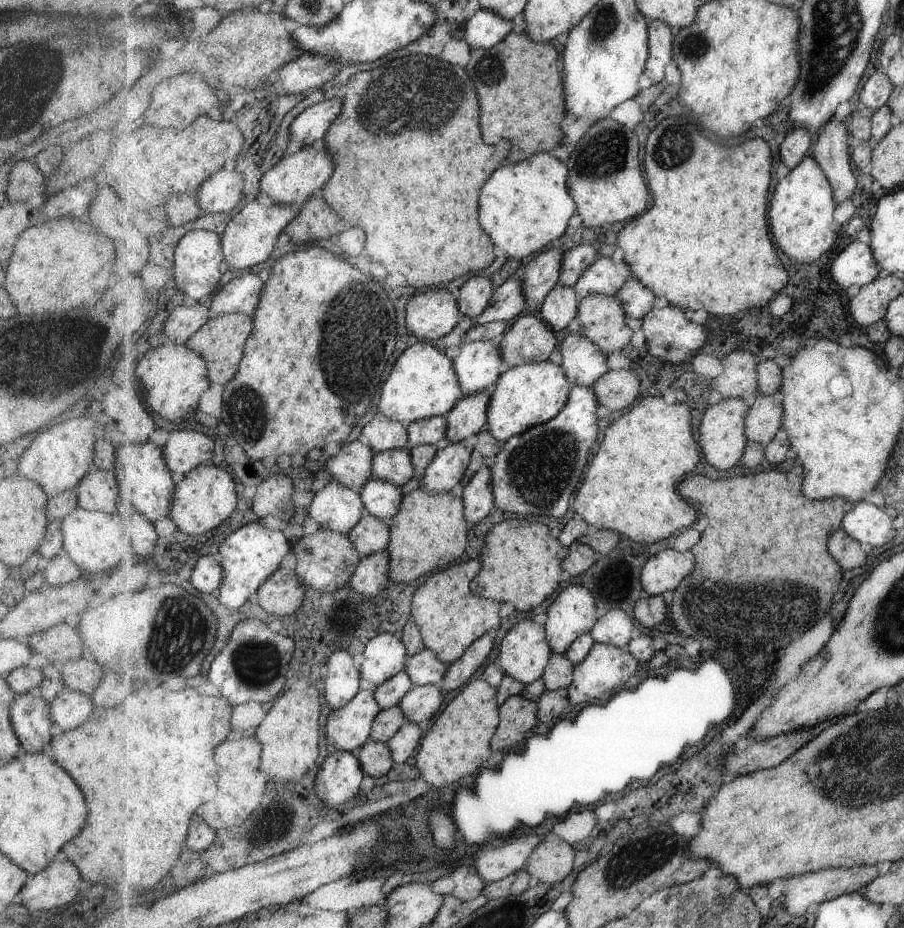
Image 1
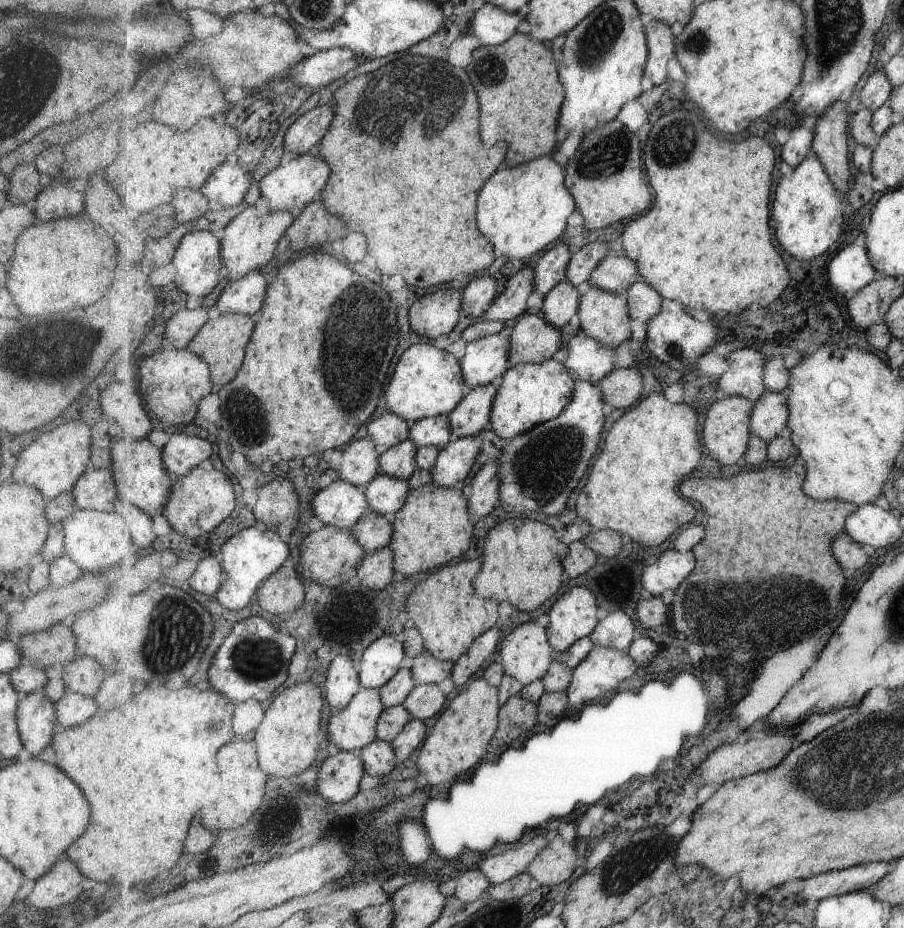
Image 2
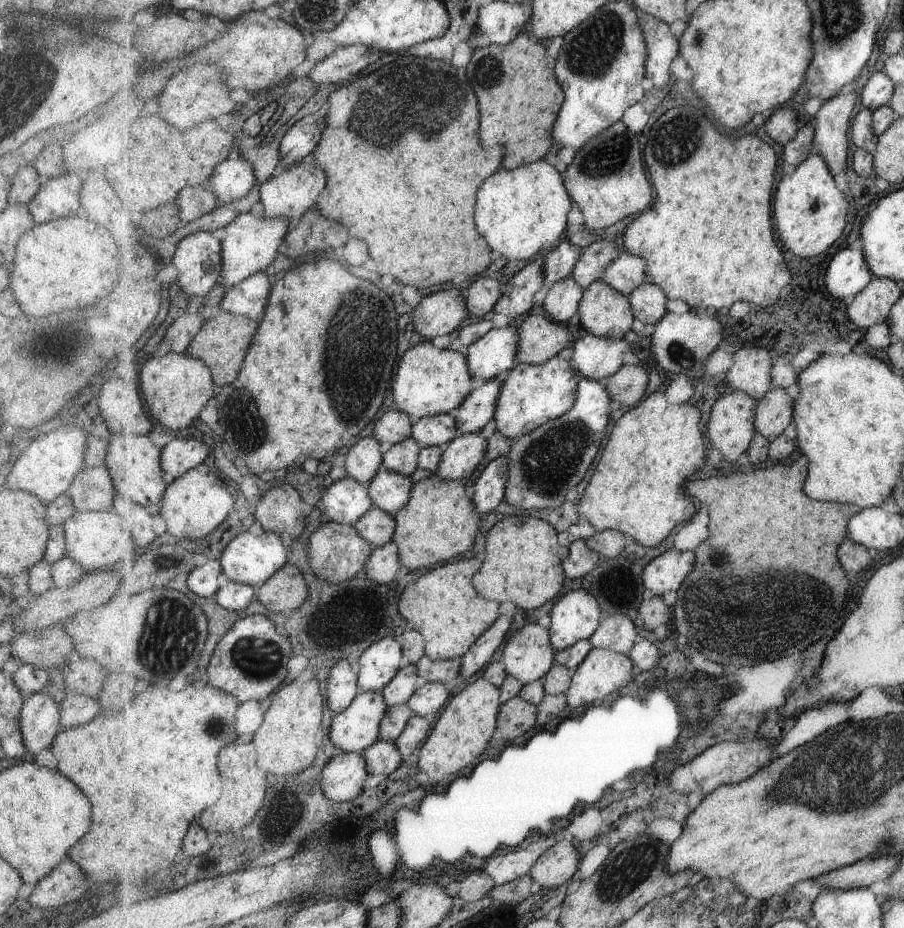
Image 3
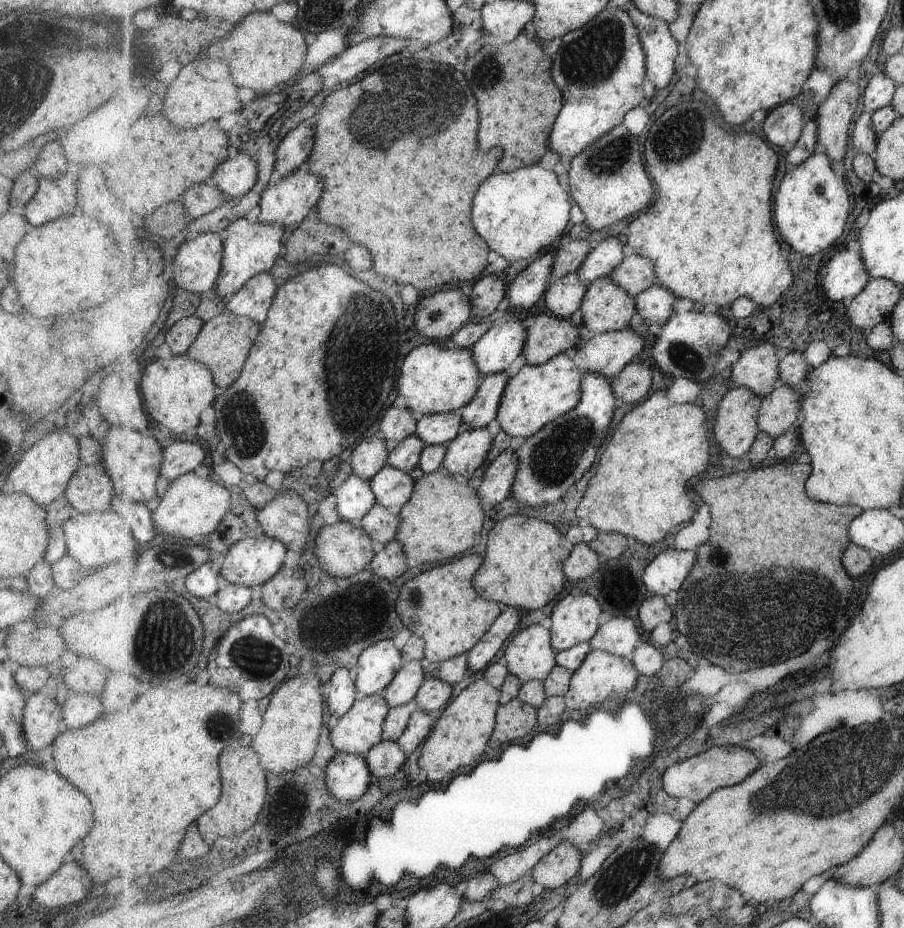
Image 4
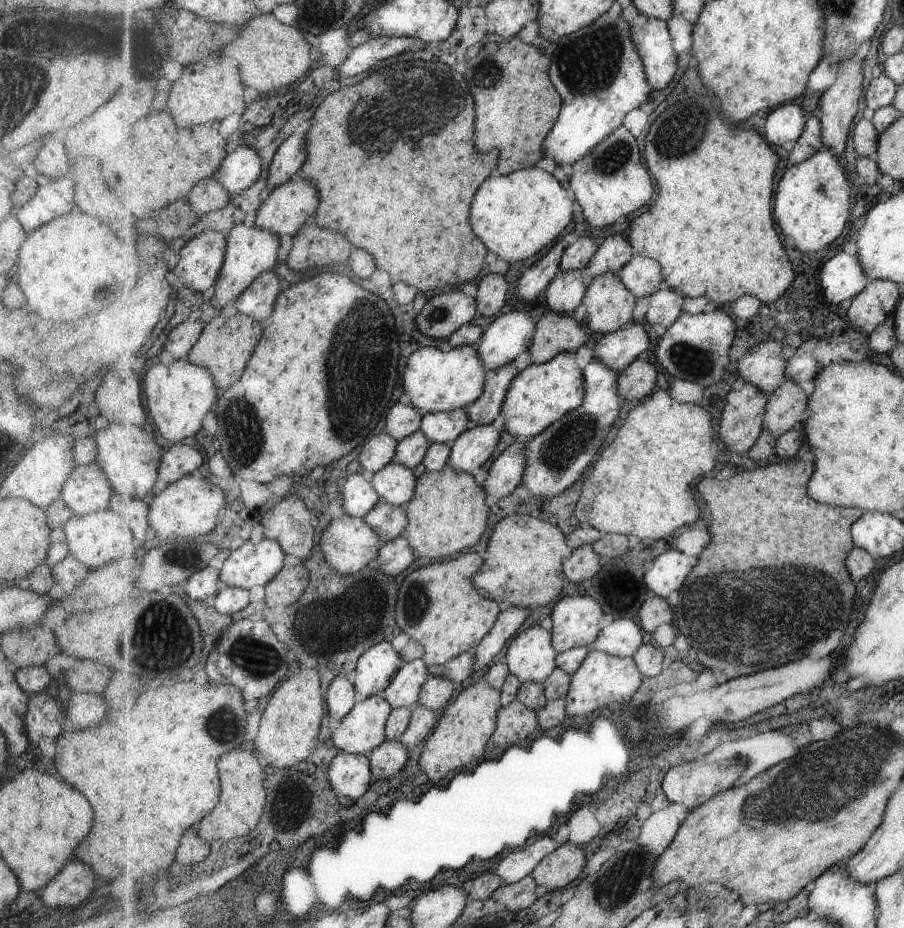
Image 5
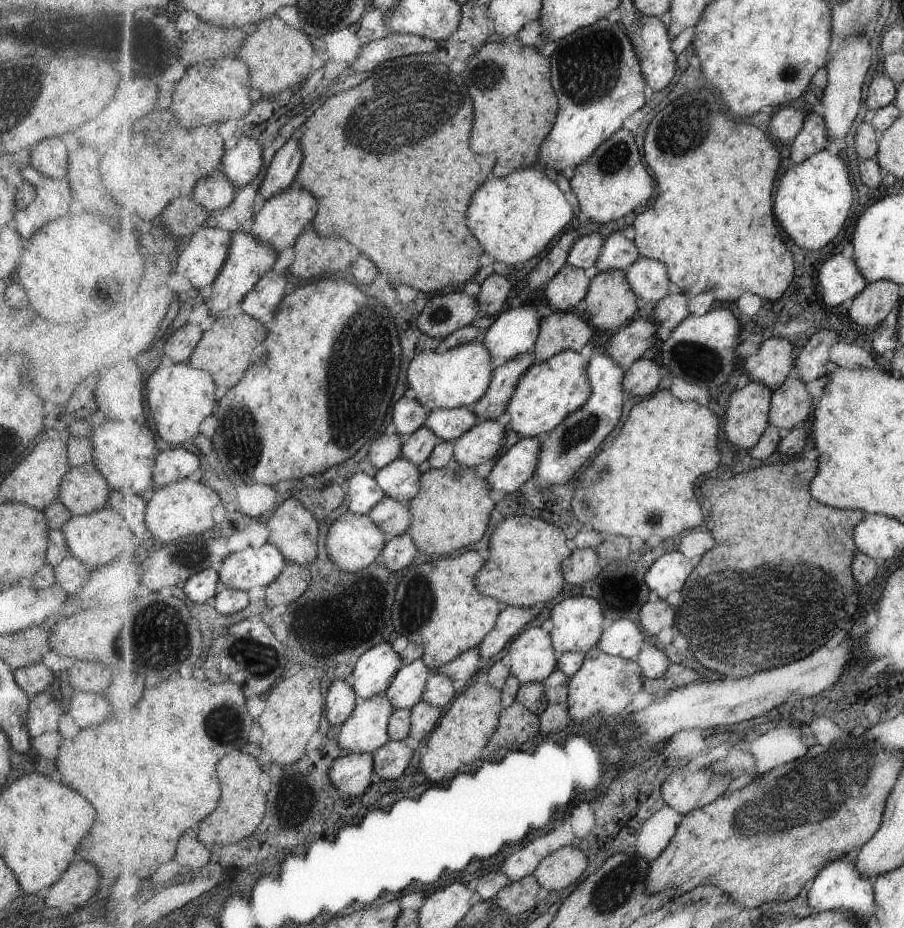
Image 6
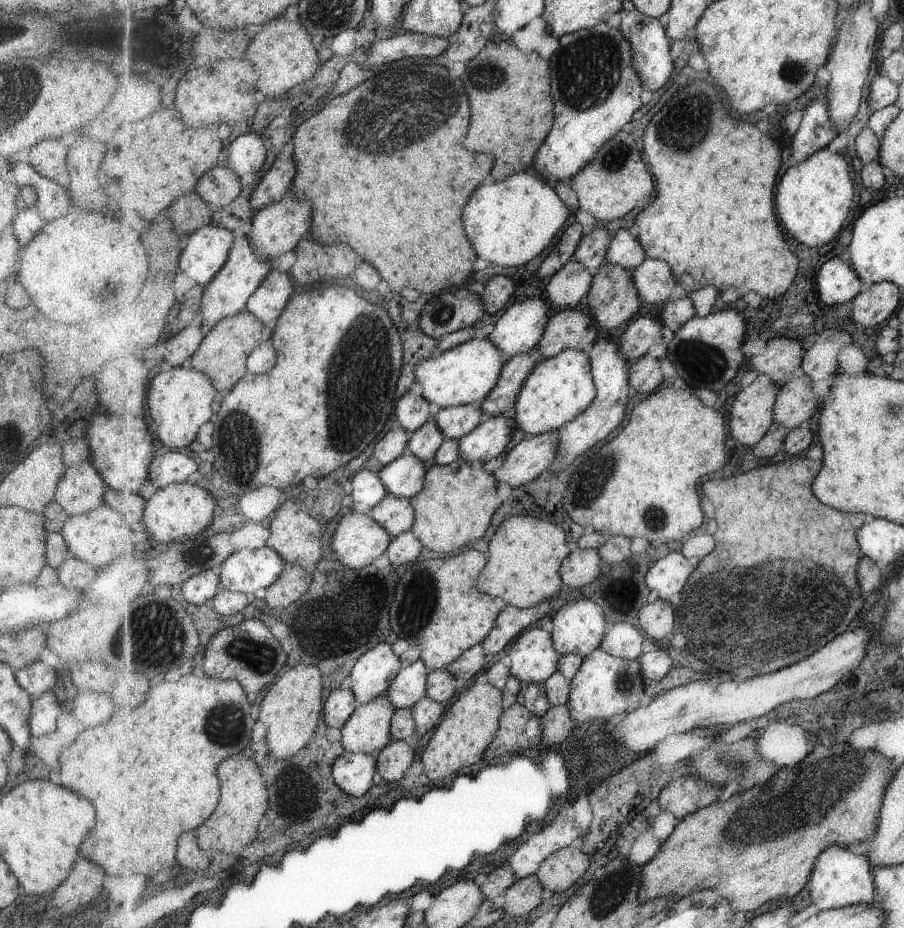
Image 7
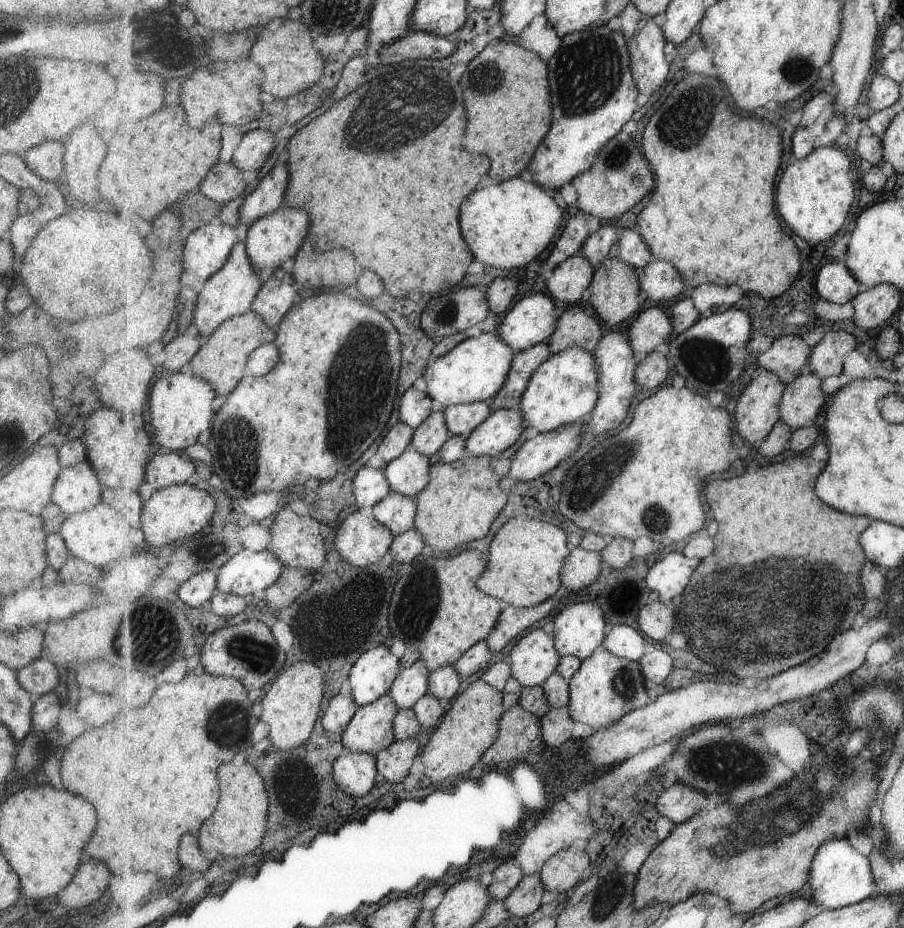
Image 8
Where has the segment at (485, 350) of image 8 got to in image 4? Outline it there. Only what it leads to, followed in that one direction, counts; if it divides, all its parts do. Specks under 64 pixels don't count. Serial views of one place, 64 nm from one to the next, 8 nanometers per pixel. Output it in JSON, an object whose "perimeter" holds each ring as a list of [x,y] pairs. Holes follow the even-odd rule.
{"perimeter":[[[429,343],[415,348],[405,359],[399,380],[399,395],[405,398],[406,407],[415,413],[416,419],[421,420],[427,415],[460,412],[478,394],[482,379],[482,370],[471,349],[444,348]]]}

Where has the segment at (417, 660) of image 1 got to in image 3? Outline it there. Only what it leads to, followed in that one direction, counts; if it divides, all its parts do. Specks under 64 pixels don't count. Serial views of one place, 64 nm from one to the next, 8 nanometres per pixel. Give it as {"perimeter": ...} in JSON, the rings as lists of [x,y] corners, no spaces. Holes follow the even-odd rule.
{"perimeter":[[[425,654],[421,660],[418,660],[417,666],[424,682],[442,682],[449,687],[449,690],[455,690],[463,679],[462,658],[434,661]]]}

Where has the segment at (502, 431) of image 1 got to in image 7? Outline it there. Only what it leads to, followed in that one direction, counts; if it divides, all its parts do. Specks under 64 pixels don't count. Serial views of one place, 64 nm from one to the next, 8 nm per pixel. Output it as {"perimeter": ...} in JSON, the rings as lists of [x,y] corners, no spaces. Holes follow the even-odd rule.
{"perimeter":[[[567,349],[557,356],[544,358],[535,367],[518,396],[514,412],[517,428],[530,436],[550,433],[560,428],[576,416],[582,415],[598,398],[598,388],[594,381],[591,357],[579,349]]]}

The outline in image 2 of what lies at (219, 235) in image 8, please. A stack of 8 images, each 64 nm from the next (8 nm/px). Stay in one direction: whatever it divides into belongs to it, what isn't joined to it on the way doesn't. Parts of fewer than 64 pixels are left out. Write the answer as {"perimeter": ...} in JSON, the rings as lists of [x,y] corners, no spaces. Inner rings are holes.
{"perimeter":[[[195,231],[185,235],[172,260],[176,266],[176,286],[182,292],[191,296],[209,296],[221,282],[221,268],[224,262],[222,259],[222,241],[217,240],[209,231]]]}

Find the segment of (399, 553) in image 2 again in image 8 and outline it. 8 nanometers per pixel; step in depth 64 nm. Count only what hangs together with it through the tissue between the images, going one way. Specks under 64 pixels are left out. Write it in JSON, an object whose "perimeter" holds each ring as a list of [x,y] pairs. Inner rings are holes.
{"perimeter":[[[472,454],[470,457],[452,463],[440,460],[431,467],[430,483],[425,490],[418,492],[415,496],[418,502],[418,514],[414,528],[423,533],[427,548],[437,550],[437,552],[451,552],[451,550],[453,552],[461,544],[485,538],[489,534],[493,522],[503,512],[509,500],[508,494],[505,494],[499,486],[502,476],[495,473],[491,462],[493,458],[490,456],[478,457]]]}

